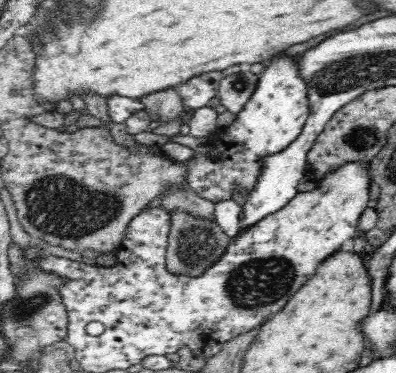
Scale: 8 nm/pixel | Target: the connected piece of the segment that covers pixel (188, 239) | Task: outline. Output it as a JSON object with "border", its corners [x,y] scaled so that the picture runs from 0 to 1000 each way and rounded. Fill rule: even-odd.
{"border":[[[437,560],[429,574],[429,617],[419,670],[422,721],[432,732],[500,737],[523,713],[535,710],[571,670],[583,638],[551,606],[538,584],[518,584],[457,560]]]}

